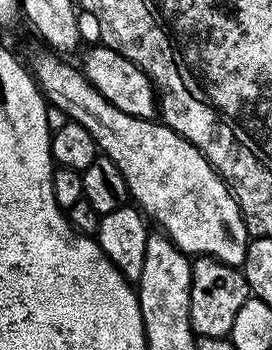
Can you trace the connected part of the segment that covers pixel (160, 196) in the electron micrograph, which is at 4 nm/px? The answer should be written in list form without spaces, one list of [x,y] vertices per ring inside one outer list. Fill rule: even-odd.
[[[47,46],[32,48],[26,56],[26,67],[40,87],[40,92],[53,109],[61,112],[61,117],[78,122],[78,126],[86,126],[90,138],[94,138],[97,149],[122,170],[122,178],[126,178],[129,197],[135,207],[144,213],[149,221],[156,220],[155,227],[163,232],[189,257],[213,256],[224,264],[243,265],[244,255],[248,249],[248,227],[244,225],[244,214],[233,196],[231,188],[222,179],[212,163],[193,146],[182,134],[153,118],[143,120],[130,114],[122,114],[118,106],[106,102],[95,86],[84,77],[83,71],[72,64],[67,64],[63,55],[57,54]]]

